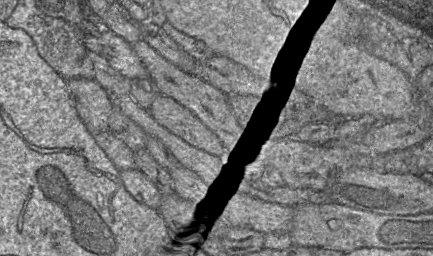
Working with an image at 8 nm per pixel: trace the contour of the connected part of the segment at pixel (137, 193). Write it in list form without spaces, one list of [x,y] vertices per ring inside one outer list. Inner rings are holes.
[[[133,168],[120,171],[120,174],[126,190],[136,201],[154,209],[160,207],[162,194],[142,171]]]

